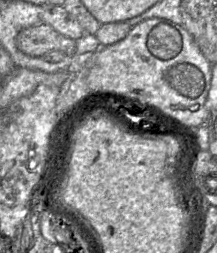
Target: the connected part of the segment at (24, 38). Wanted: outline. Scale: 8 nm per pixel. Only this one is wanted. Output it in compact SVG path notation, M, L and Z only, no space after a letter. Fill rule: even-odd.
M45 23L22 29L16 37L16 45L20 51L33 57L41 57L53 50L62 51L67 57L75 56L76 52L75 40Z

